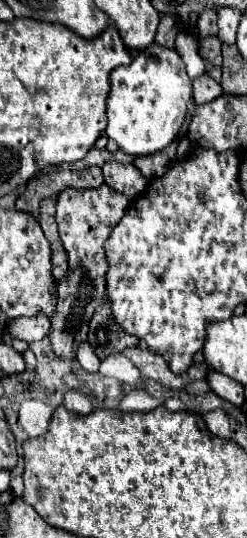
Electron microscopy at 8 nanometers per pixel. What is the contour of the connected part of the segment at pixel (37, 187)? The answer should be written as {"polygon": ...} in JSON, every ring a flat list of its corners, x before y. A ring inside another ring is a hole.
{"polygon":[[91,166,91,168,85,168,85,170,47,170,47,172,39,172,37,176,33,176,21,190,19,198,17,198,17,210,25,210,25,212,31,212,37,222,41,224,47,240,51,242,51,250,53,250,53,278,59,282,65,272,67,272,67,256,65,256,65,250,61,246,61,240,59,240,59,234,57,234,57,222,55,222,55,200,59,196,59,192,63,192,65,188,99,188,103,184,103,174,101,174,101,168,97,166]]}

